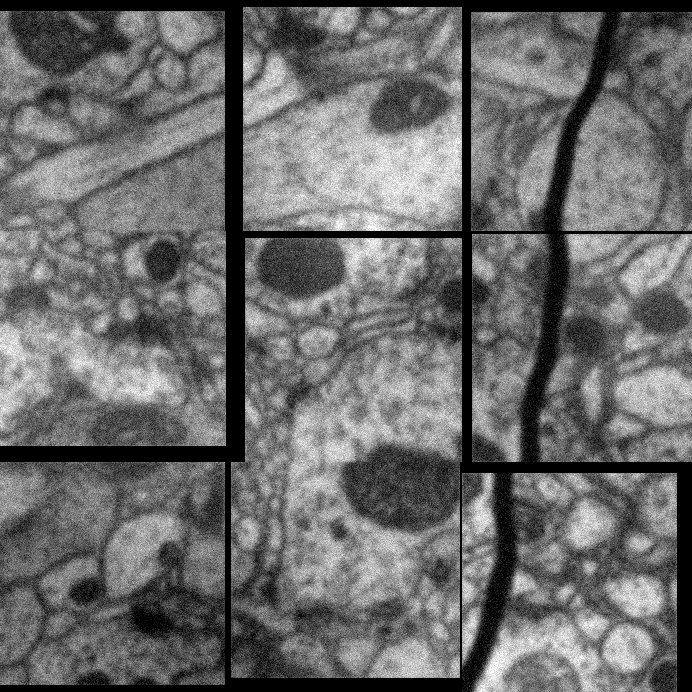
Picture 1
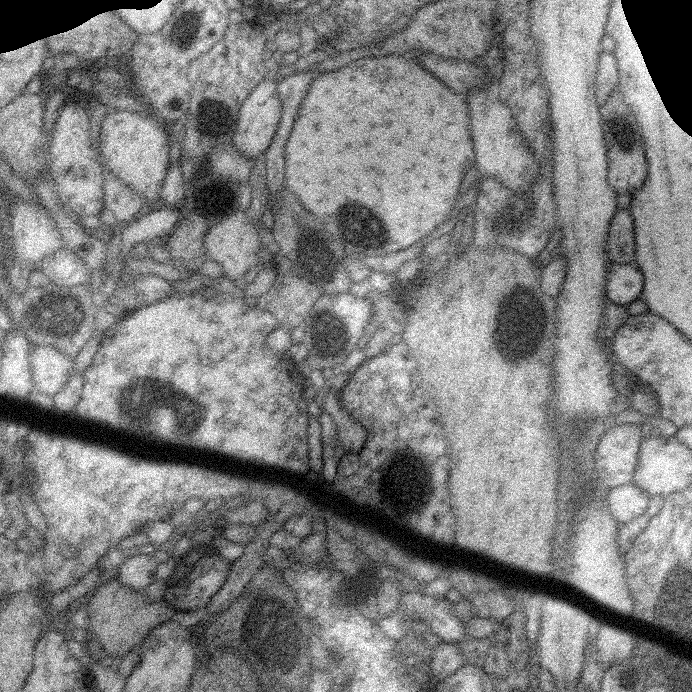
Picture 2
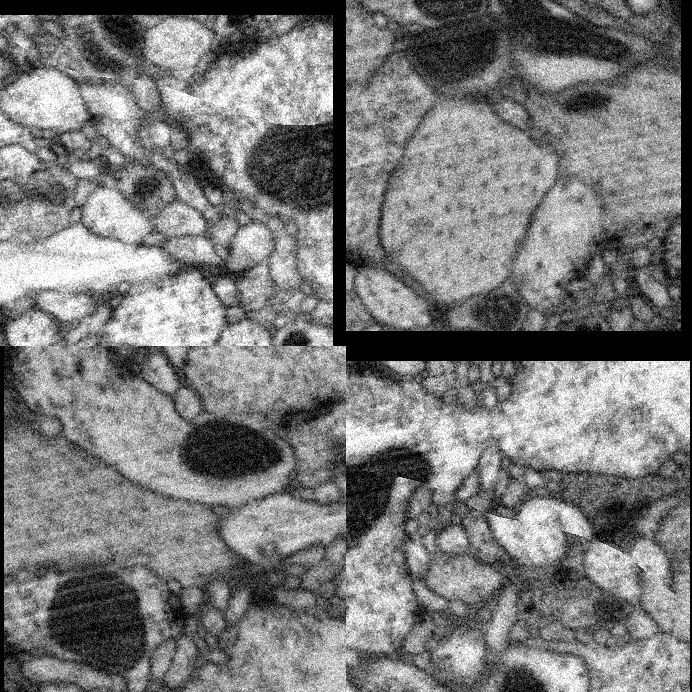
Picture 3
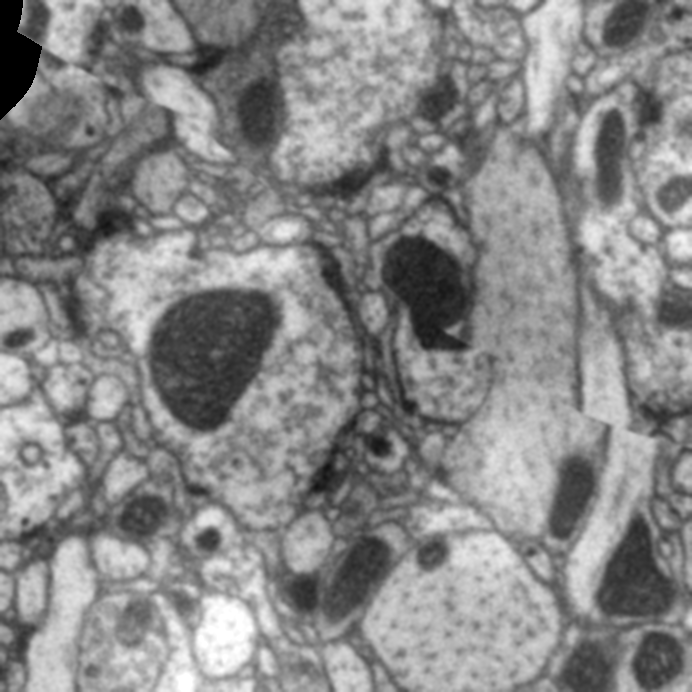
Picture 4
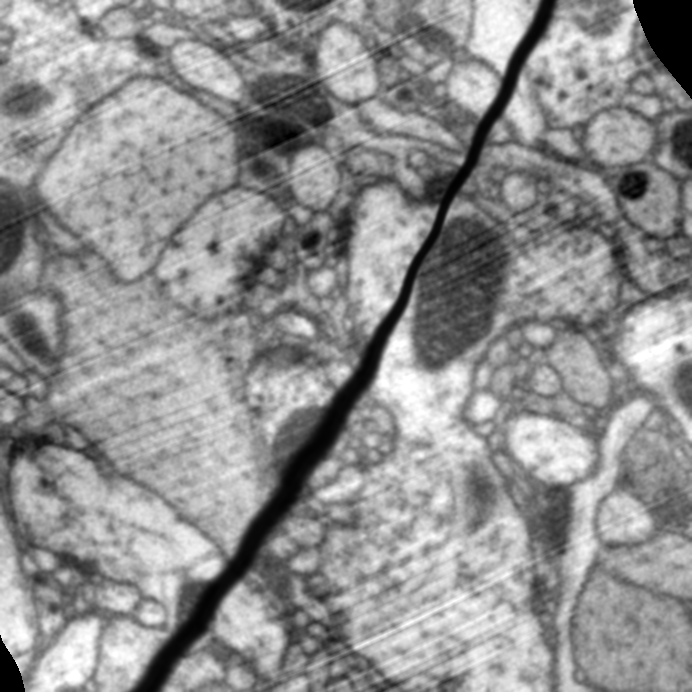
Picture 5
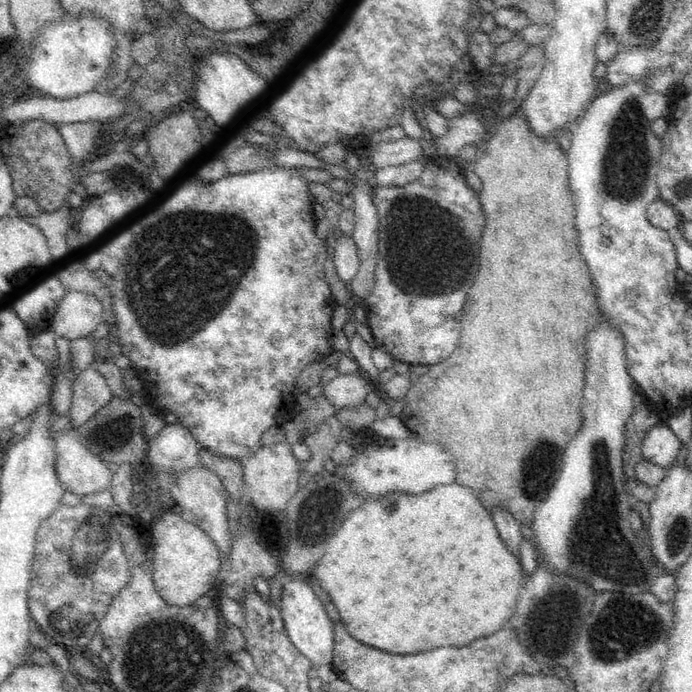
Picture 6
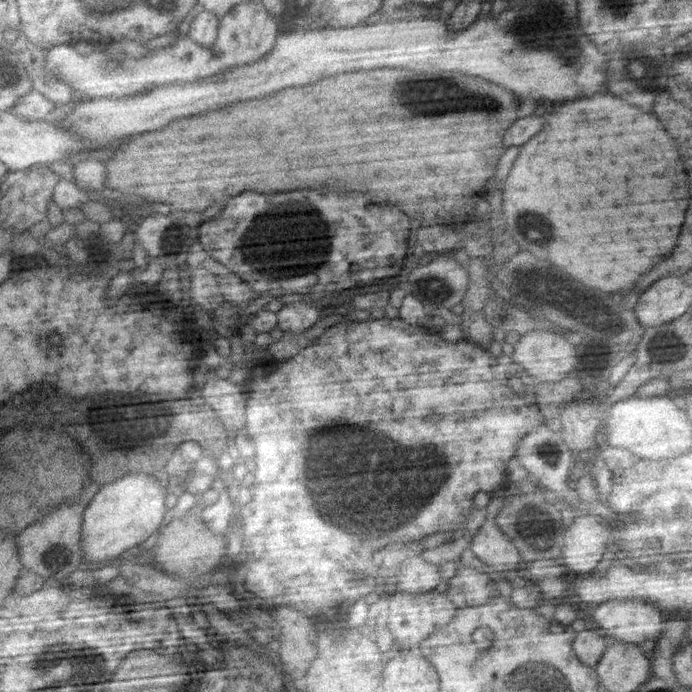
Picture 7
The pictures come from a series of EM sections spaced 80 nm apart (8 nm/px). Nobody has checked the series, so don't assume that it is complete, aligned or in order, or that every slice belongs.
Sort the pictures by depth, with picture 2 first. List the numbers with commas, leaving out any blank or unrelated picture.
2, 1, 7, 4, 6, 3, 5

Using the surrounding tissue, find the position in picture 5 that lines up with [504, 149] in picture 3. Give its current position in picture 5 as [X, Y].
[105, 227]

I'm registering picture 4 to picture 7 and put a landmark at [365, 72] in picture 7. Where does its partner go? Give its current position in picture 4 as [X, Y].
[580, 384]

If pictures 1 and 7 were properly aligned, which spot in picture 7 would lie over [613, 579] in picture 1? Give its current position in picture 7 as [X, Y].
[617, 600]

